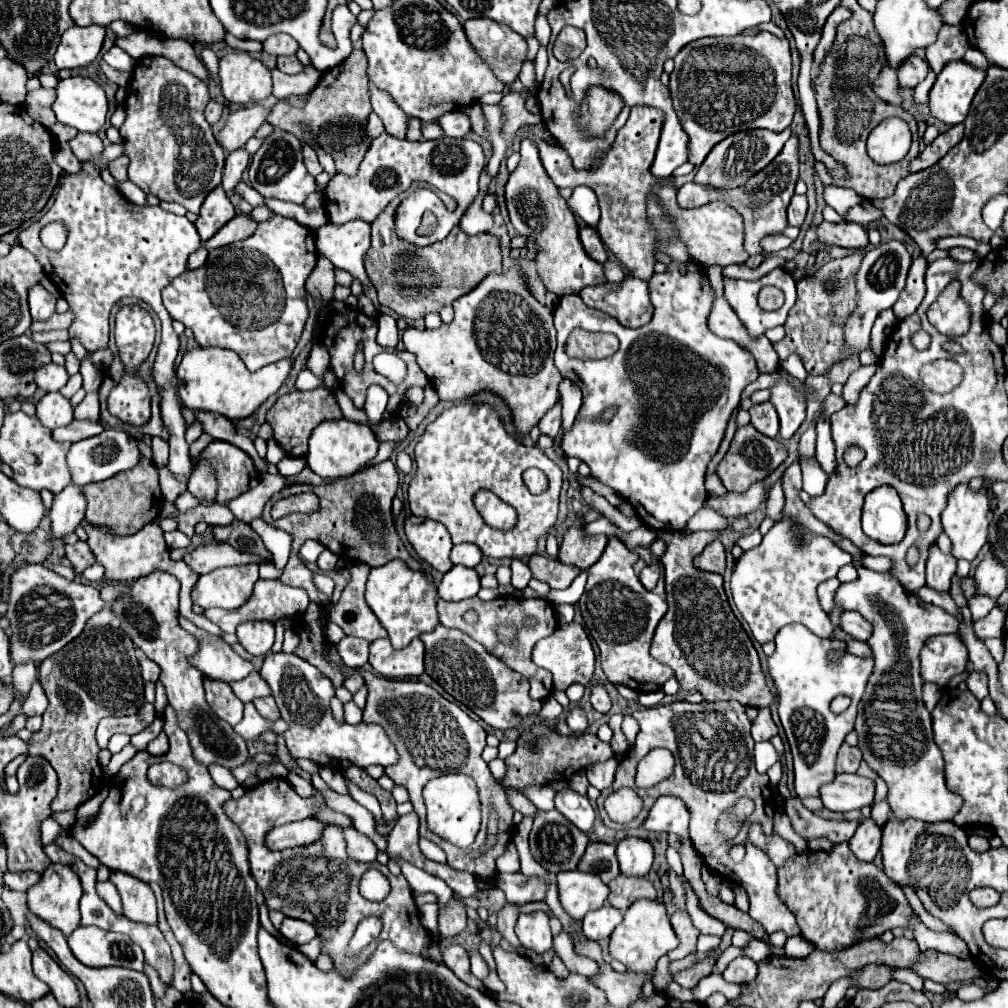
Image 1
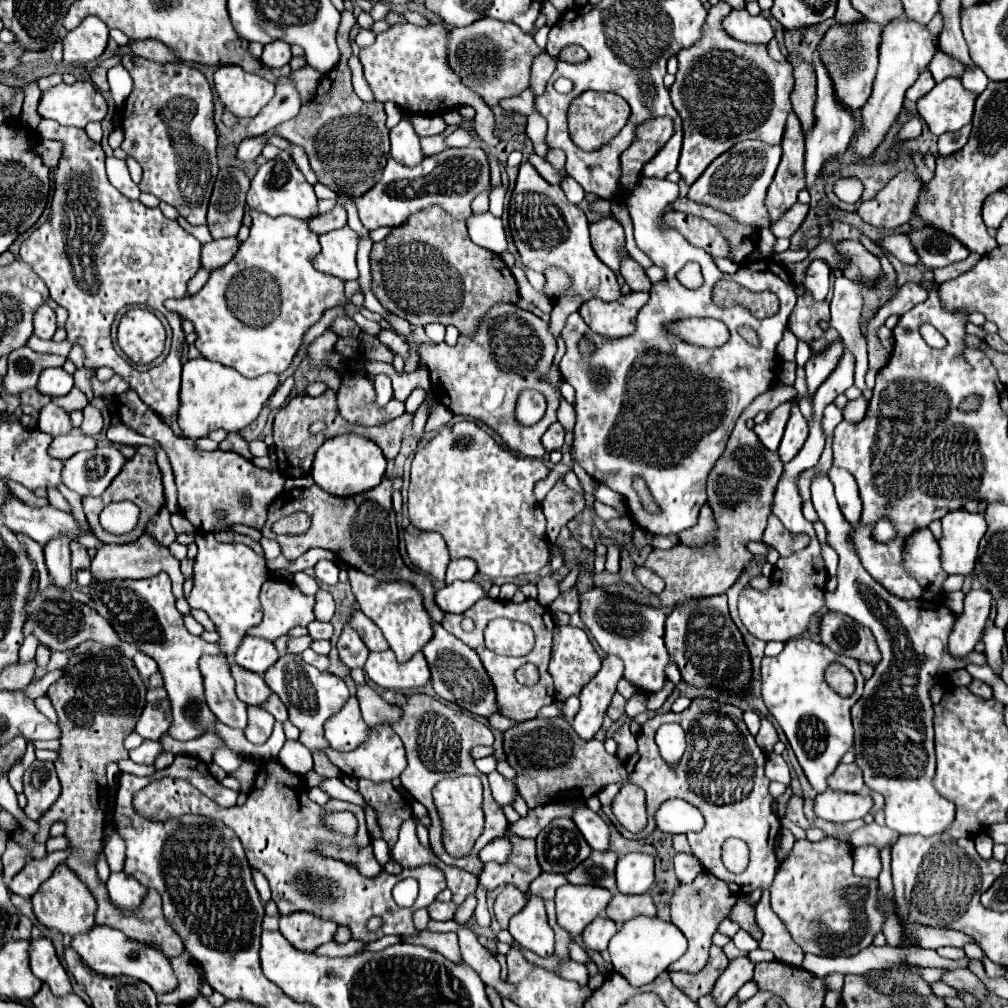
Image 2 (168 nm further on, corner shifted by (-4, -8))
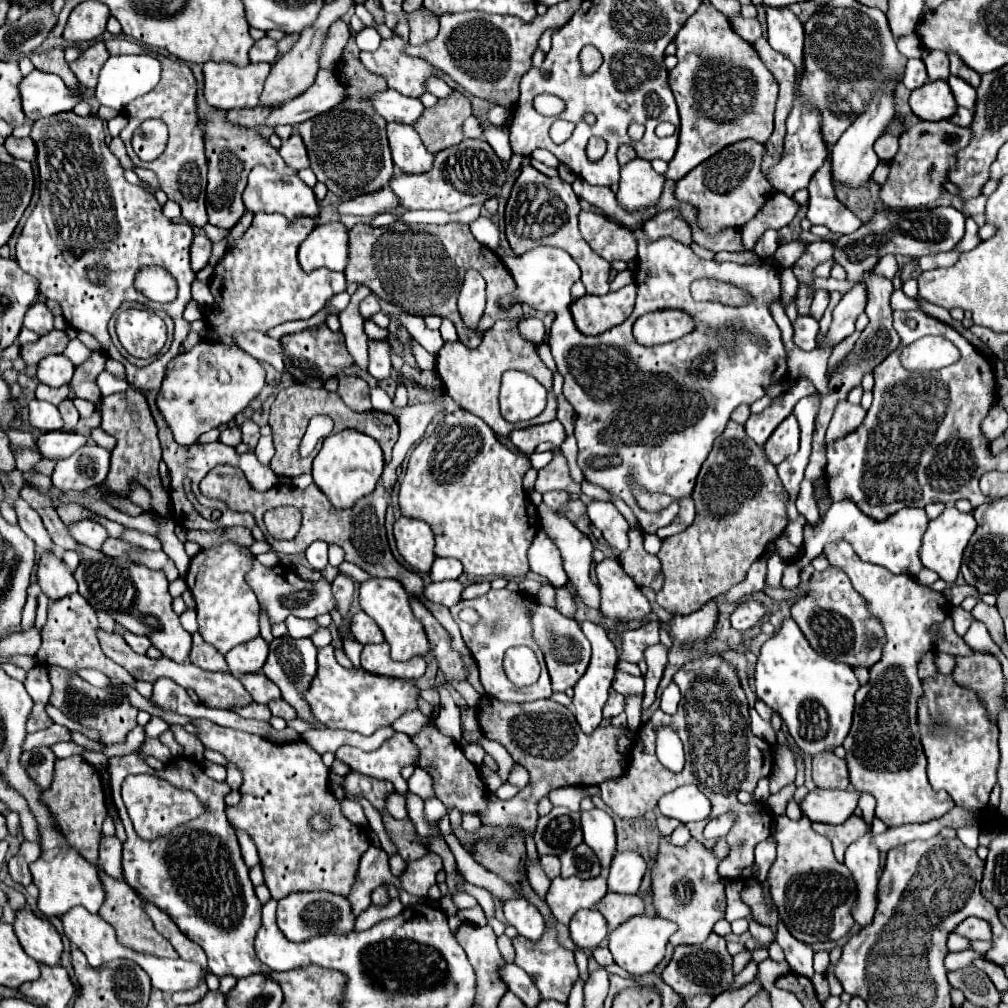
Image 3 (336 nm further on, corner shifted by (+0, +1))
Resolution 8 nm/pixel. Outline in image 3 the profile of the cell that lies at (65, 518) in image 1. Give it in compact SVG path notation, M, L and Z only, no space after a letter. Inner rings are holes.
M42 553L38 563L38 585L50 601L58 601L66 595L76 593L76 583L72 573L54 553Z

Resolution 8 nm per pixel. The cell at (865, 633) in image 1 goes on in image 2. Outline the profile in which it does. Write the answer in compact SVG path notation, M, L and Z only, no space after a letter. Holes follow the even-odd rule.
M828 612L822 618L820 636L822 644L838 654L846 654L870 664L878 664L880 660L880 652L874 644L872 632L838 612Z

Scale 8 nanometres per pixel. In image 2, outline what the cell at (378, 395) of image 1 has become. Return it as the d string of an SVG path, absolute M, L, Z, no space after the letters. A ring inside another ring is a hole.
M382 374L382 376L376 376L372 382L374 382L374 388L376 388L376 404L380 408L384 408L392 400L392 384L390 384L390 378Z

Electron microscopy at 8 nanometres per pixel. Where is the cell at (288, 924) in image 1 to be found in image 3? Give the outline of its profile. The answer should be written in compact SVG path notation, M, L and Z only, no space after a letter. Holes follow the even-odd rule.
M310 891L310 893L292 893L284 899L278 901L276 909L276 919L280 931L290 939L290 941L306 941L314 935L326 935L326 933L336 933L344 935L354 929L356 915L352 913L350 901L344 895L334 895L328 891Z

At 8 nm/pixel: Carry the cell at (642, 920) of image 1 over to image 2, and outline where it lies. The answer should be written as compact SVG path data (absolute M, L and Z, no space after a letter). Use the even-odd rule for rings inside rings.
M638 916L620 926L616 936L610 940L608 952L618 974L622 974L634 986L644 986L656 980L674 960L686 952L686 938L672 922L664 922L658 916Z

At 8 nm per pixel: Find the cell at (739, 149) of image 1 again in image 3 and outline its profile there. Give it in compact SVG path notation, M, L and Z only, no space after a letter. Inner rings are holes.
M752 139L738 141L718 155L706 159L684 175L674 189L674 197L682 203L690 203L698 211L698 227L706 235L718 235L728 227L742 227L750 221L762 207L762 203L772 195L772 185L760 171L762 163L762 143L754 143Z

